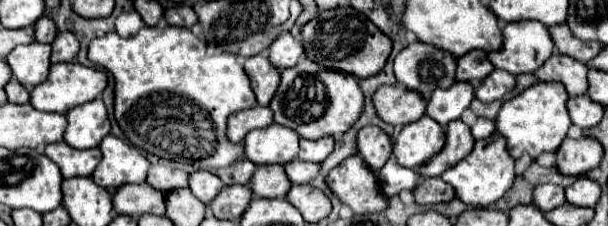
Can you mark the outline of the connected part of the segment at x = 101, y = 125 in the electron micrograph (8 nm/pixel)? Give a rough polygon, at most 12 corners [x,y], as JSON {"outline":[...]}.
{"outline":[[103,99],[67,113],[65,141],[99,147],[111,131]]}

